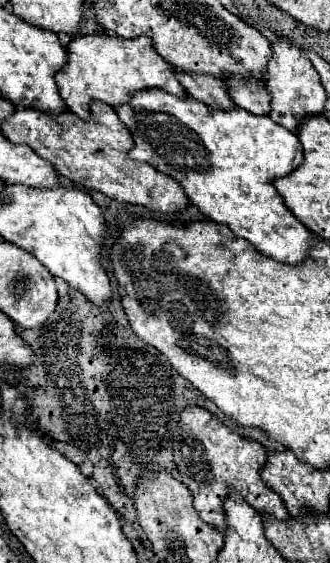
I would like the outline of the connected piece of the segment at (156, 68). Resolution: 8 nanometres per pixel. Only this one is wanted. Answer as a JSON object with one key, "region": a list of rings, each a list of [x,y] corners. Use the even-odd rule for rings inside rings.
{"region":[[[110,33],[82,35],[82,37],[74,37],[66,45],[66,51],[68,51],[68,61],[56,73],[54,79],[58,83],[60,97],[66,103],[68,111],[76,113],[82,119],[90,117],[88,103],[92,99],[104,101],[108,105],[120,105],[134,91],[142,91],[146,87],[158,87],[176,97],[186,97],[186,91],[174,77],[170,63],[162,61],[162,57],[154,53],[154,47],[150,47],[148,37],[122,39]]]}

